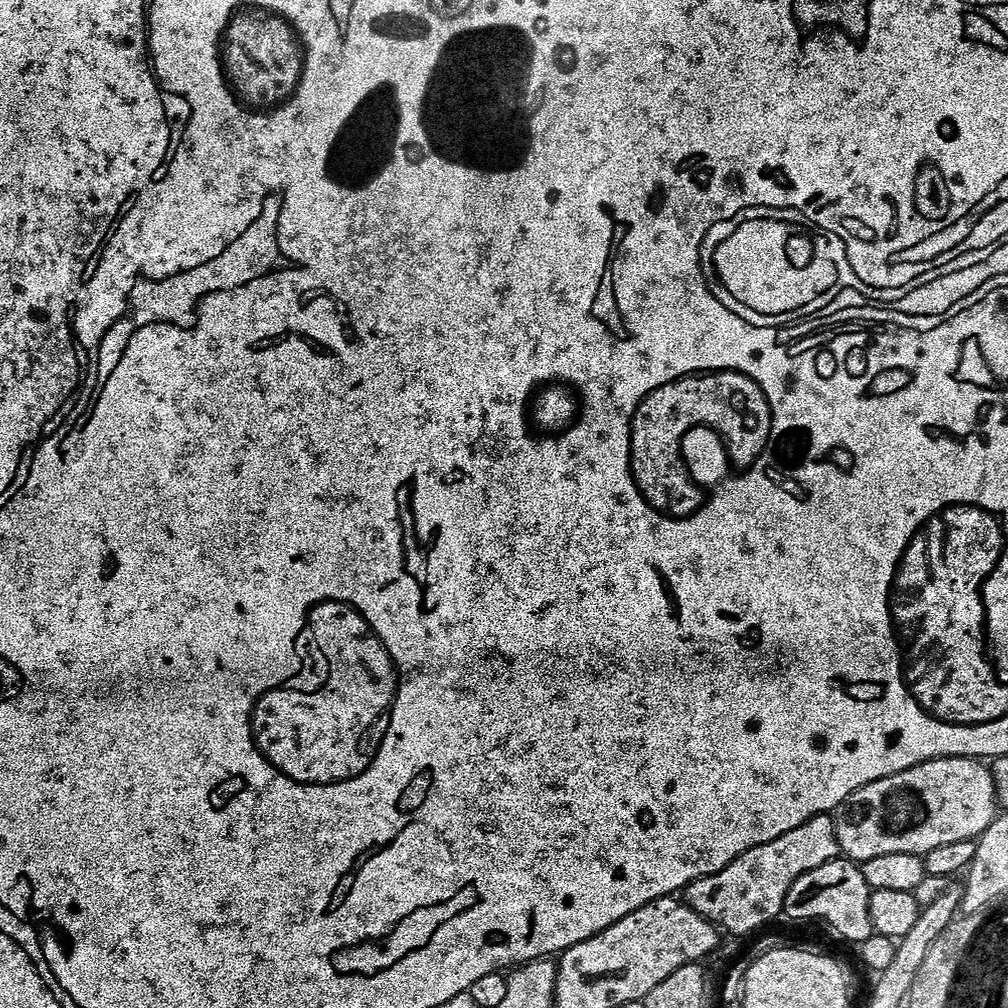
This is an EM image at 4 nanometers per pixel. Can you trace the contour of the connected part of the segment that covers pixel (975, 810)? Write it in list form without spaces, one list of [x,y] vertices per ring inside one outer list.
[[[946,758],[919,764],[902,774],[882,778],[863,793],[862,799],[864,801],[861,804],[853,803],[844,810],[849,812],[841,811],[835,817],[841,853],[853,862],[882,858],[886,854],[914,854],[927,857],[928,852],[939,853],[951,844],[967,840],[976,842],[987,833],[988,827],[998,817],[996,783],[992,777],[991,767],[978,760]]]

